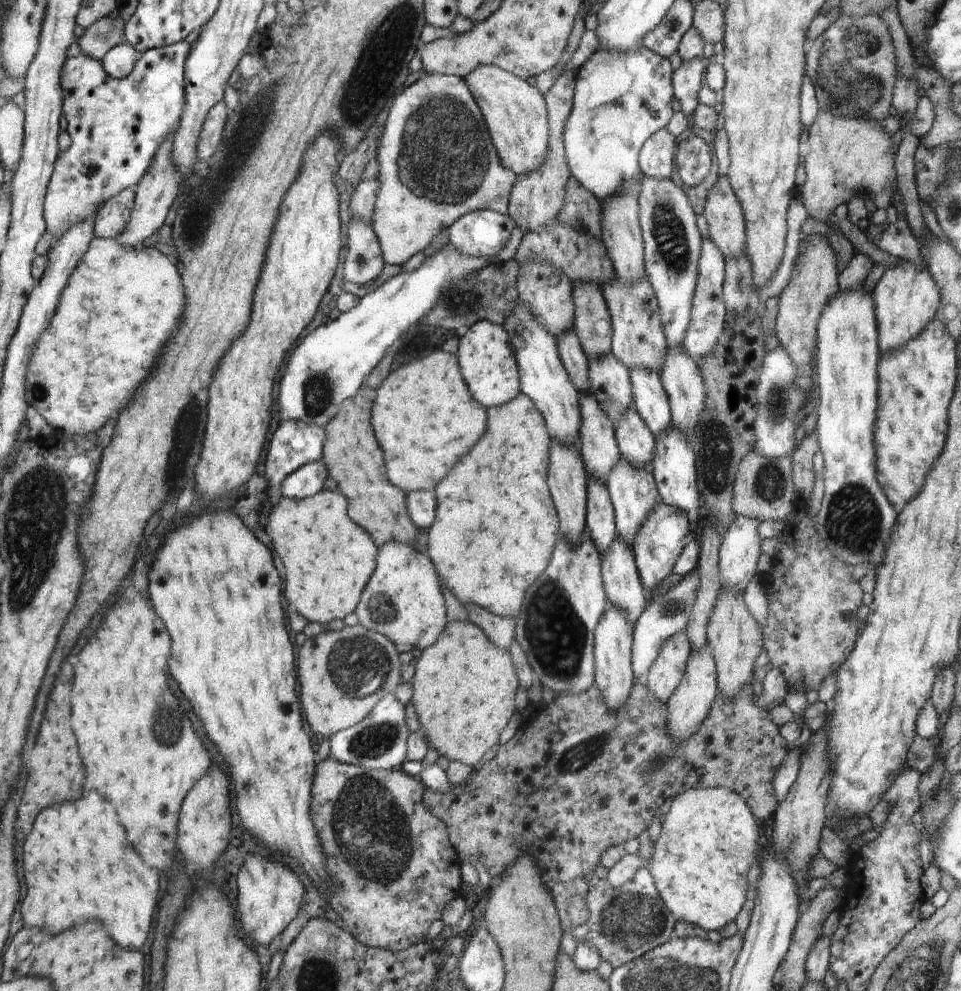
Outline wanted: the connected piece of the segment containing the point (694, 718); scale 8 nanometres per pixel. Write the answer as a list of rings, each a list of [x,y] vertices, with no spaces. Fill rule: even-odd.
[[[708,642],[704,643],[698,650],[695,650],[688,657],[684,676],[676,690],[670,696],[668,706],[668,730],[676,740],[684,740],[692,733],[701,728],[702,721],[708,717],[716,700],[716,671],[714,670],[714,659],[712,658],[712,647]]]

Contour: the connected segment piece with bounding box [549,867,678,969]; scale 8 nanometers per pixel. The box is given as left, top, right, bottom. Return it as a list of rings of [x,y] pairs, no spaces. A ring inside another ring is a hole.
[[[644,867],[636,871],[632,880],[627,880],[624,885],[616,888],[612,888],[606,879],[591,875],[590,878],[581,878],[568,885],[558,883],[556,886],[549,886],[549,889],[554,900],[558,898],[565,931],[571,932],[577,942],[588,941],[594,945],[601,960],[609,962],[615,969],[646,956],[649,950],[656,949],[671,939],[670,934],[676,928],[678,920],[665,905],[661,893],[654,888],[655,882],[652,872]],[[572,897],[584,899],[589,907],[589,920],[575,927],[571,926],[568,915],[568,904]]]

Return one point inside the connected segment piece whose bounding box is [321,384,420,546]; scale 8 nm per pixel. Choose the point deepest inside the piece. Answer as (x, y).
(353, 456)

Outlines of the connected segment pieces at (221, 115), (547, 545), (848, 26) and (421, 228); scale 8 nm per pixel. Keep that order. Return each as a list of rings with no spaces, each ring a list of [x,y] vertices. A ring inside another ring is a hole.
[[[226,102],[217,104],[206,119],[202,129],[201,141],[198,143],[199,160],[208,163],[215,157],[219,146],[222,144],[225,135],[225,128],[230,116],[230,108]]]
[[[520,393],[508,405],[490,409],[490,434],[442,478],[442,486],[436,490],[436,514],[427,532],[427,553],[433,558],[442,582],[460,602],[474,602],[494,610],[494,614],[516,619],[526,588],[546,570],[554,544],[561,539],[558,516],[546,484],[548,454],[552,454],[552,440],[545,417],[533,399]]]
[[[840,15],[814,42],[807,42],[806,52],[806,74],[814,85],[820,111],[878,122],[889,116],[894,86],[894,48],[880,15]]]
[[[422,72],[421,77],[406,89],[402,89],[398,96],[395,96],[390,107],[383,135],[380,137],[380,144],[377,150],[378,159],[378,192],[375,198],[375,209],[373,212],[371,226],[380,240],[381,253],[384,255],[385,264],[405,263],[415,254],[422,253],[442,230],[450,229],[466,213],[477,210],[493,210],[506,215],[509,212],[508,196],[510,196],[510,186],[517,182],[517,175],[502,163],[502,158],[497,153],[492,135],[489,133],[488,124],[481,113],[481,107],[477,105],[473,93],[469,90],[465,79],[456,75],[434,74]]]

